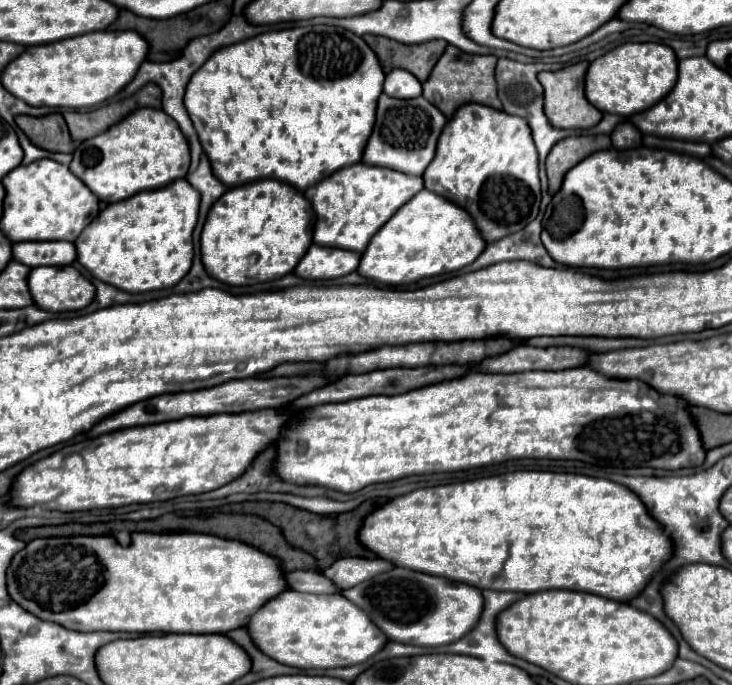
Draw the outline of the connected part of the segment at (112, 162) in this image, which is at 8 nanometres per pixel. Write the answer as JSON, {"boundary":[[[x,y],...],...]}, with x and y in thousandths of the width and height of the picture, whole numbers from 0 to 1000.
{"boundary":[[[187,158],[141,196],[111,207],[100,222],[94,245],[138,295],[152,298],[253,260],[258,236],[258,210],[245,184],[239,184],[239,175],[214,158]]]}

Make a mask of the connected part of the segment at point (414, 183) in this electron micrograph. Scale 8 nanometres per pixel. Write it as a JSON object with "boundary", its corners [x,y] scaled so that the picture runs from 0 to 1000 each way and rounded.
{"boundary":[[[496,236],[474,242],[417,277],[419,292],[433,312],[428,353],[436,359],[496,368],[507,345],[570,280],[578,277],[578,260],[551,254],[534,245],[501,242]]]}

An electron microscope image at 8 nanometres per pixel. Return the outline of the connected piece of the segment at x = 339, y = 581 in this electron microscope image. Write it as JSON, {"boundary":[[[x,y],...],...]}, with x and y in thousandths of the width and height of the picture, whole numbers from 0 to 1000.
{"boundary":[[[463,815],[441,838],[444,838],[444,844],[452,844],[452,850],[458,850],[463,855],[463,861],[474,861],[485,853],[507,847],[518,835],[529,835],[534,829],[537,829],[537,823],[529,818],[520,818],[520,815],[510,815],[510,818],[504,818],[504,815]]]}

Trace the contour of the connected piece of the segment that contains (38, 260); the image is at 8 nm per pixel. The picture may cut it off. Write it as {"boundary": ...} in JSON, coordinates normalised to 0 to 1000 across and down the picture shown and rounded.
{"boundary":[[[26,353],[20,356],[20,380],[51,388],[92,388],[105,377],[102,356],[97,353]]]}

